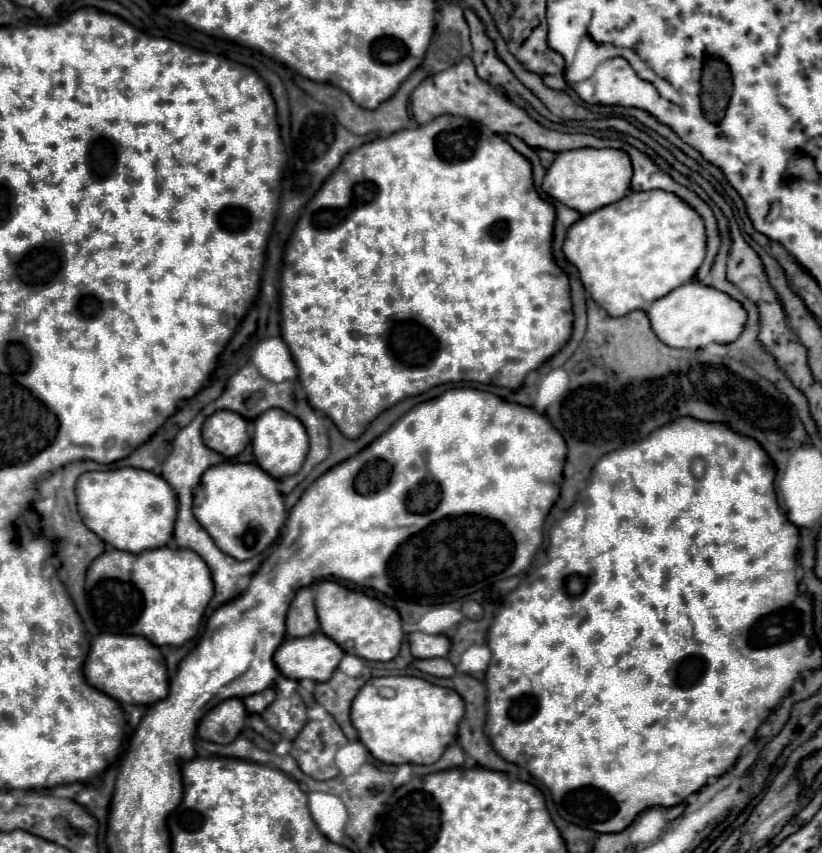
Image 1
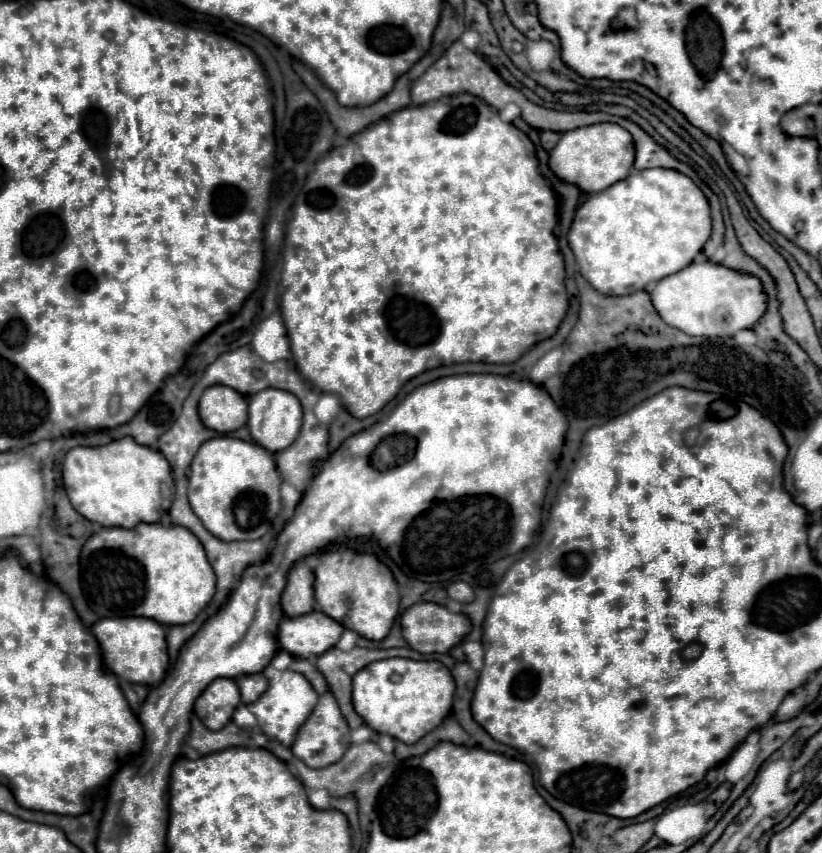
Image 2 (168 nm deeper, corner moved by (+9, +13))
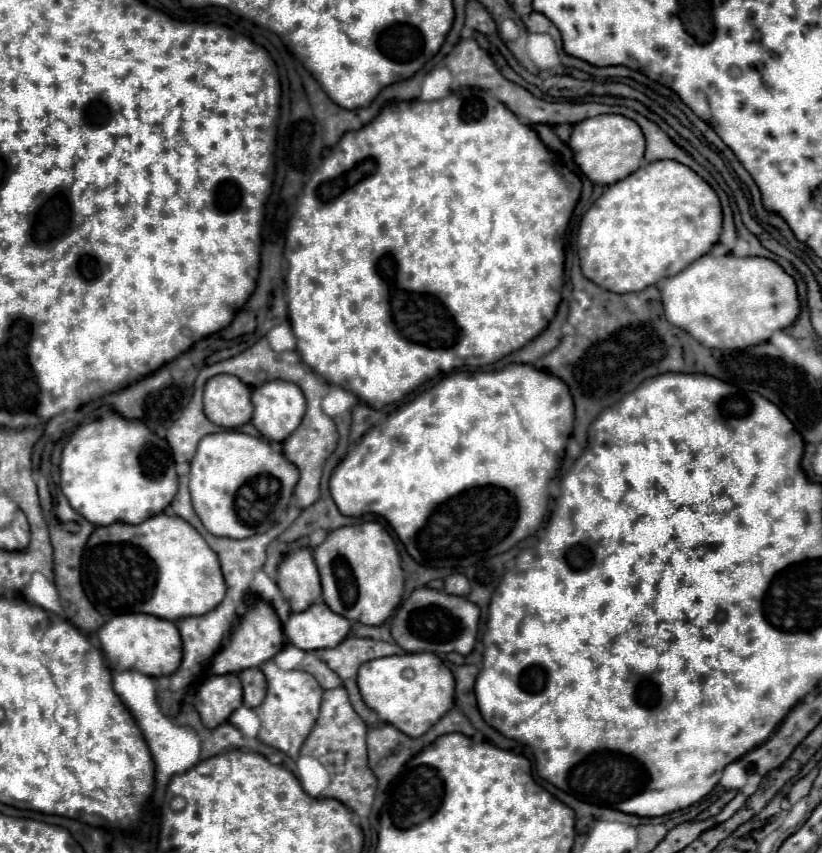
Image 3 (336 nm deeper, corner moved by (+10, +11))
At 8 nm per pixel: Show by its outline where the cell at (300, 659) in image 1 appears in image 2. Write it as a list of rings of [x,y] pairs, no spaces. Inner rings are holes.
[[[314,610],[304,616],[284,618],[280,622],[278,640],[280,646],[292,656],[308,658],[320,656],[328,648],[332,648],[342,632],[344,626],[340,622],[336,622],[320,610]]]

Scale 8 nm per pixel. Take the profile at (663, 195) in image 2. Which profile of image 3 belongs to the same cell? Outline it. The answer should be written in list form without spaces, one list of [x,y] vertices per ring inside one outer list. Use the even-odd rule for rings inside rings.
[[[671,160],[645,164],[625,180],[611,184],[581,218],[577,234],[581,272],[587,280],[609,292],[639,292],[647,286],[657,284],[661,278],[679,274],[691,262],[705,256],[719,240],[721,220],[723,216],[717,194],[691,168]]]

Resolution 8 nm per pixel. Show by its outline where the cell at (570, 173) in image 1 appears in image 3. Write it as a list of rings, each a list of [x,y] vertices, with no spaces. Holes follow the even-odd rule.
[[[601,114],[575,124],[569,146],[573,150],[573,162],[579,166],[579,170],[599,186],[615,184],[633,174],[643,164],[645,154],[645,138],[639,126],[619,114]]]

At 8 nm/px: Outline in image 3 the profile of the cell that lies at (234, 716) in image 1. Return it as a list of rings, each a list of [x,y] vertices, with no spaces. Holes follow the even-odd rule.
[[[237,674],[207,676],[199,684],[193,700],[193,706],[207,728],[217,728],[219,724],[227,722],[231,712],[237,710],[241,704],[243,692]]]

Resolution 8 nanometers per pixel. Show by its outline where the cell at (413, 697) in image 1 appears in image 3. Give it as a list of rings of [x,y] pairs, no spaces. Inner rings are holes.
[[[427,652],[375,658],[359,668],[359,692],[363,694],[363,702],[367,702],[383,722],[393,724],[409,738],[423,736],[453,708],[453,690],[455,680],[451,670],[435,654]]]

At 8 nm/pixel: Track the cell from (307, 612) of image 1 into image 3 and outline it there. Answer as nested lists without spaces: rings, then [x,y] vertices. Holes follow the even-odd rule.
[[[301,548],[283,558],[277,570],[277,586],[287,600],[291,612],[307,610],[307,606],[321,602],[321,584],[315,560],[307,548]]]

